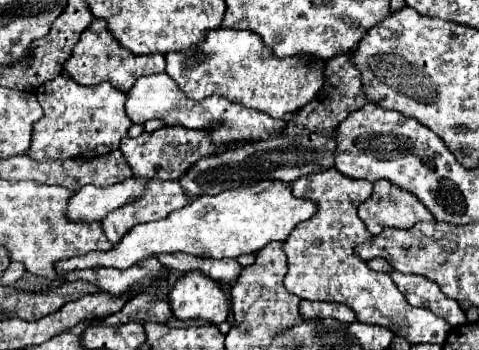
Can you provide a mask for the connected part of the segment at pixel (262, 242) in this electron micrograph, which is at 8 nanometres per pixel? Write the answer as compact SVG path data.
M266 179L252 187L236 187L214 197L196 197L188 207L174 211L160 221L144 223L132 227L124 239L110 251L92 251L82 257L72 257L58 263L58 273L68 273L74 269L96 269L96 267L116 267L128 269L134 263L160 255L160 253L190 253L196 257L212 259L236 259L244 253L258 253L270 241L286 241L290 231L310 219L318 211L318 205L310 199L294 197L290 183L280 183Z

